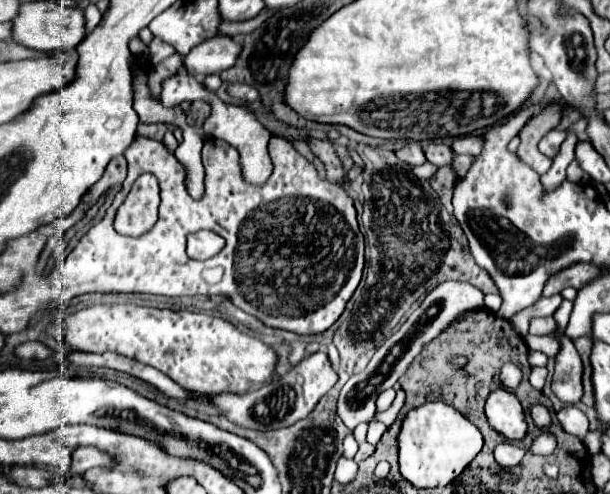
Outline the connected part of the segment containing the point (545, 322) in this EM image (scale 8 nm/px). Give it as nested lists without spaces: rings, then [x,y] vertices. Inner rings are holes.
[[[531,318],[531,322],[529,322],[529,332],[531,334],[551,332],[551,328],[555,328],[555,320],[553,318]]]

